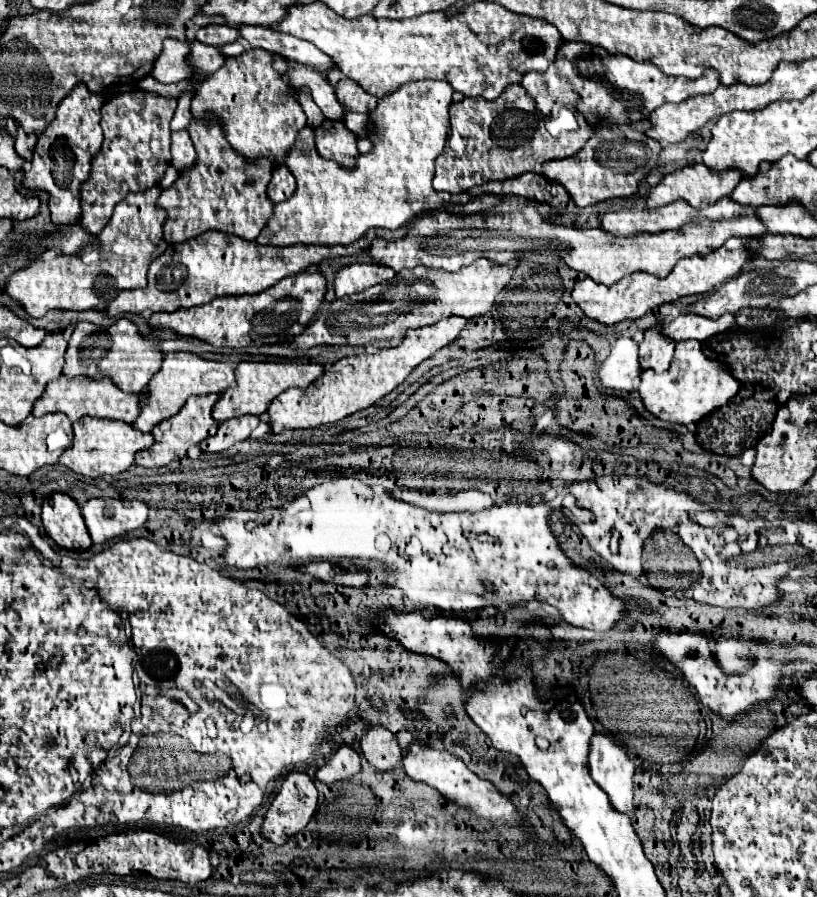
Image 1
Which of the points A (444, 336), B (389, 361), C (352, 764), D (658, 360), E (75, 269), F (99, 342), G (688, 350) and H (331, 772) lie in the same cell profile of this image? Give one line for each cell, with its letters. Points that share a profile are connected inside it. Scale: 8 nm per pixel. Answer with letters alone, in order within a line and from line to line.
A B
C H
D
E
F
G

